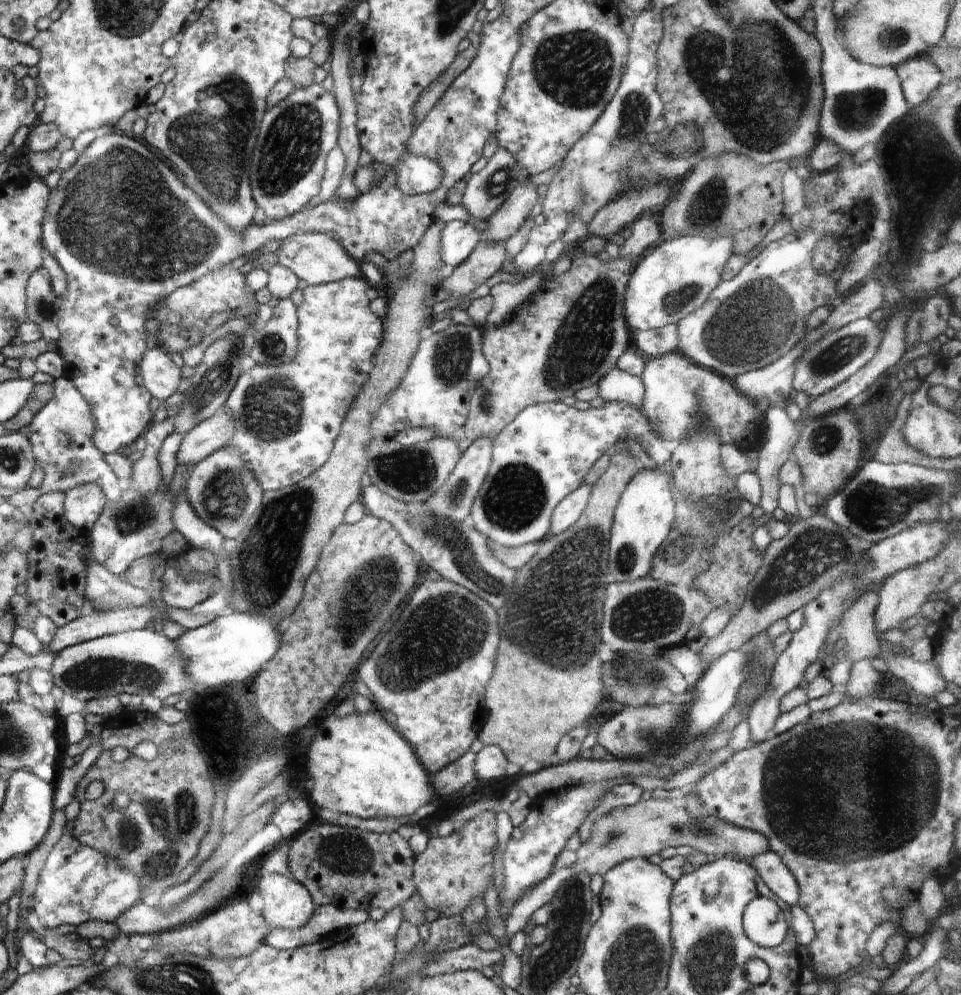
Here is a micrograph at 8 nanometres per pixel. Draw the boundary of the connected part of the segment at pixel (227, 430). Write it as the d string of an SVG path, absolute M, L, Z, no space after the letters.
M223 406L220 407L216 414L198 423L184 435L175 461L180 466L202 462L204 458L228 444L233 428L232 418L228 418Z

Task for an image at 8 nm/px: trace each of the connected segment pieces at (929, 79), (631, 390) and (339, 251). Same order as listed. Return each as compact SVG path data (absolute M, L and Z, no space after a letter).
M923 56L910 58L895 69L910 110L924 104L942 84L940 69Z
M614 367L606 376L599 379L597 385L598 396L604 402L624 402L640 410L640 414L644 414L642 400L644 400L645 388L639 376L632 376Z
M319 232L294 234L280 243L276 256L277 264L292 270L300 280L306 281L309 285L325 285L346 277L363 276L360 264L345 251L345 247L339 243L335 235Z

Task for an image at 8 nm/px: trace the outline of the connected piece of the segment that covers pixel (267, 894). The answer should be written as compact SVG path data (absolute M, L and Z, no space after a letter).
M268 874L260 880L264 900L262 917L270 931L274 928L295 929L304 926L317 906L308 890L296 879L284 874Z

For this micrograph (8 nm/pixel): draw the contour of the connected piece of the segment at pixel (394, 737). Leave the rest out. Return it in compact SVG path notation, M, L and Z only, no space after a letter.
M376 707L344 718L326 718L308 752L308 770L300 774L303 782L309 778L314 781L313 788L307 794L315 808L363 819L408 818L419 811L427 810L430 799L435 795L431 775L420 764L415 750L396 728L390 726L384 719L383 712Z

